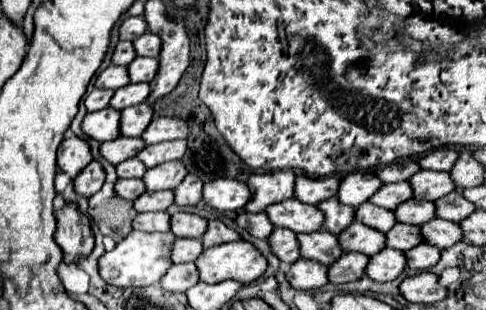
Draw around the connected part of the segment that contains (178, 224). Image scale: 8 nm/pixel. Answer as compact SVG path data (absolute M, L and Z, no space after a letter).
M177 212L171 216L171 232L179 238L201 238L205 234L207 220L197 214Z

